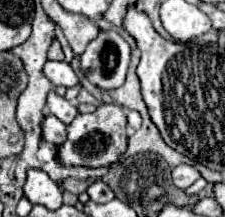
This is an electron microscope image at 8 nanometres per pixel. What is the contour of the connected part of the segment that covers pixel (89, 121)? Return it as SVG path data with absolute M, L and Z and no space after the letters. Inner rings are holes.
M101 104L93 114L79 114L67 128L69 136L63 146L59 146L59 160L67 166L111 166L127 148L127 118L123 108L117 104Z

